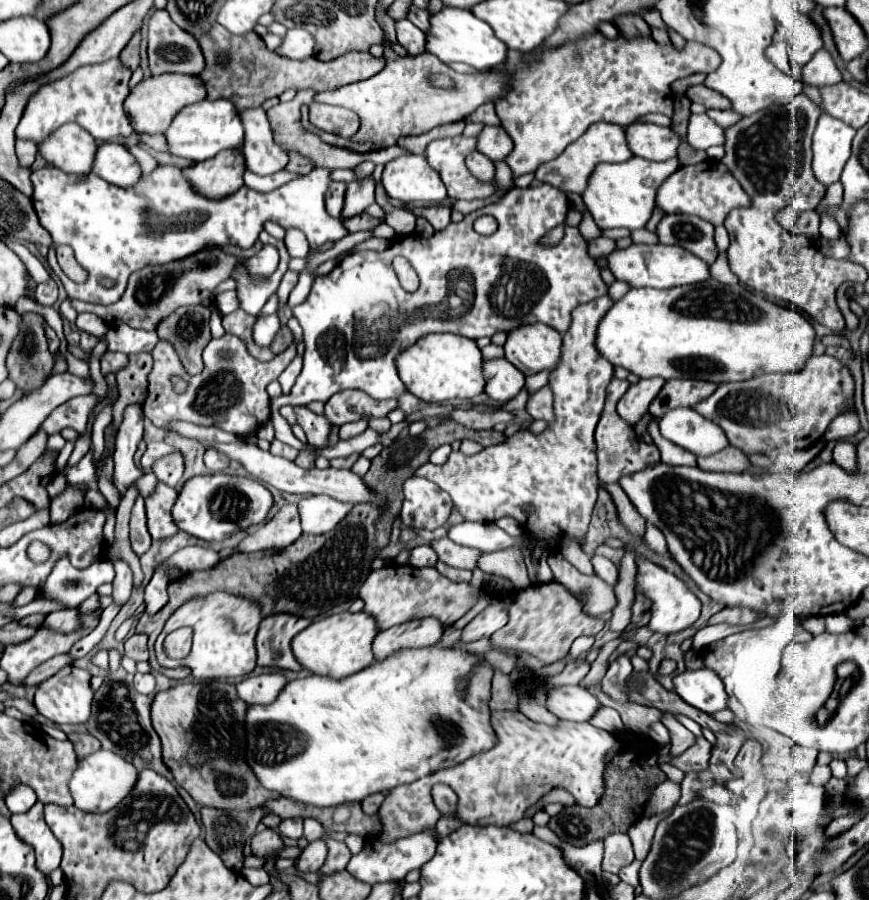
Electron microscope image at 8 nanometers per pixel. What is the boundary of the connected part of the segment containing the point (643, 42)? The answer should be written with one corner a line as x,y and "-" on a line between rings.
601,32
581,38
577,42
563,44
547,52
547,56
543,56
539,64
537,62
531,66
519,64
523,62
523,56
525,56
523,52
509,50
507,62
503,66
511,72
515,72
517,68
517,72
513,74
515,82
511,82
509,94
501,98
499,102
495,102
497,116
501,118
503,128
509,132
515,144
513,152
505,160
509,168
513,170
515,178
527,172
535,172
539,164
549,162
555,156
559,156
571,142
583,136
583,132
595,122
611,122
619,126
629,126
635,122
635,118
651,114
651,112
659,112
671,118
673,116
673,98
669,90
671,78
685,78
695,72
709,74
721,64
719,54
699,42
687,42
683,50
675,50
673,44
661,46
653,38
625,40
619,36
617,40
607,40

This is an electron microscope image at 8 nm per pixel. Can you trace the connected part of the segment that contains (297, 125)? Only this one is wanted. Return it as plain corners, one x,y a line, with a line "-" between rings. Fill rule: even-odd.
305,90
297,92
297,96
291,100
291,102
279,102
277,106
273,106
271,110
267,110
267,118
271,122
271,132
273,132
273,138
275,142
289,154
289,152
297,152
305,158
309,158
313,164
329,164
331,168
355,168
359,166
361,162
365,162
361,158
361,154
357,152
351,152
347,148
337,148
337,146
331,146
331,144
325,144
319,134
303,128
301,124
301,104
305,104
305,98
301,96
305,94

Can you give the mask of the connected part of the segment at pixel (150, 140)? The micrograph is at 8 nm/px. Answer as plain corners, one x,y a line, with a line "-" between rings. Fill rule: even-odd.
141,136
141,140
159,152
169,152
169,144
165,136

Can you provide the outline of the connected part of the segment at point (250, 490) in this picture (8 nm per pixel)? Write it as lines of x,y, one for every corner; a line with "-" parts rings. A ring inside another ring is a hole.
209,474
195,476
185,482
183,490
177,496
177,502
173,504
171,514
175,524
183,532
207,542
219,542
237,532
243,532
253,524
263,524
271,506
273,496
261,482
229,474

